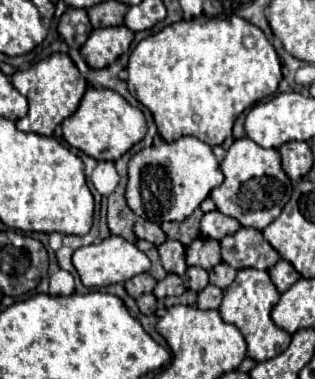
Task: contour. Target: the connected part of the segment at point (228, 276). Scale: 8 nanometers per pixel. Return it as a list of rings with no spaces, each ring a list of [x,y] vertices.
[[[219,262],[219,264],[209,272],[209,282],[225,290],[225,288],[235,280],[235,274],[237,274],[237,270],[235,270],[233,266],[229,266],[229,264],[225,264],[225,262]]]

